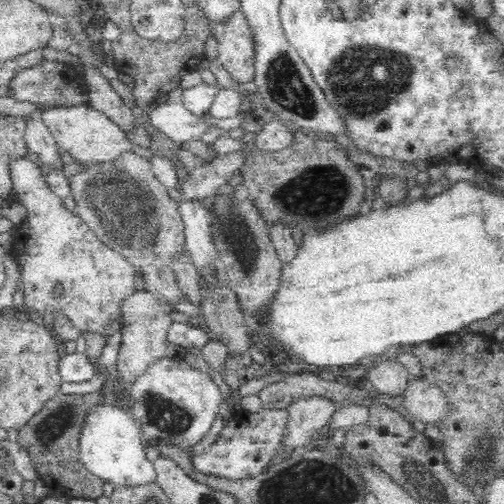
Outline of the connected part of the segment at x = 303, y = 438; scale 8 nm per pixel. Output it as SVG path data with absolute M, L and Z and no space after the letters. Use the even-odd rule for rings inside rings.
M308 396L293 402L288 408L289 425L287 439L279 448L277 459L298 453L318 439L318 432L329 424L338 404L330 399L324 402L324 396Z

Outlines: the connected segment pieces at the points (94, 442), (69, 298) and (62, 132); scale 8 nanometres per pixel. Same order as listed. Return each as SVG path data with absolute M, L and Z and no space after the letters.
M112 399L107 404L96 405L86 416L86 424L82 429L80 440L80 458L83 467L104 482L110 482L114 487L137 487L157 482L157 473L154 464L146 459L145 445L141 438L141 428L137 420L122 407L114 406Z
M18 156L10 160L8 167L13 193L19 196L20 204L28 211L28 216L19 224L13 250L10 252L22 270L23 306L29 308L34 315L38 314L40 319L44 315L62 314L81 332L98 333L105 338L119 332L122 326L122 301L137 290L138 272L134 265L102 243L79 215L72 214L64 207L62 199L49 190L38 161Z
M89 103L54 106L43 111L42 116L48 130L54 135L57 148L62 148L83 164L114 160L134 146L134 143L126 138L126 133L118 123L110 120L109 116Z

